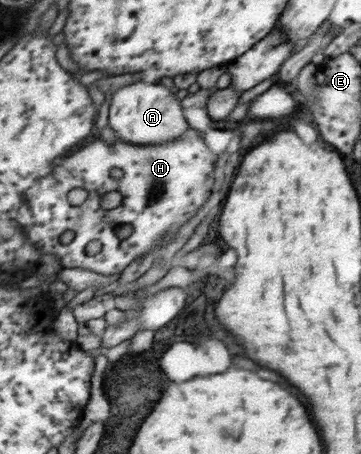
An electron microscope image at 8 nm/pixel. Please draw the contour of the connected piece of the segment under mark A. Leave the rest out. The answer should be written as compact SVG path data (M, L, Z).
M139 85L115 90L111 93L107 123L118 141L131 145L159 145L173 142L179 140L183 131L187 129L179 100L163 85Z

